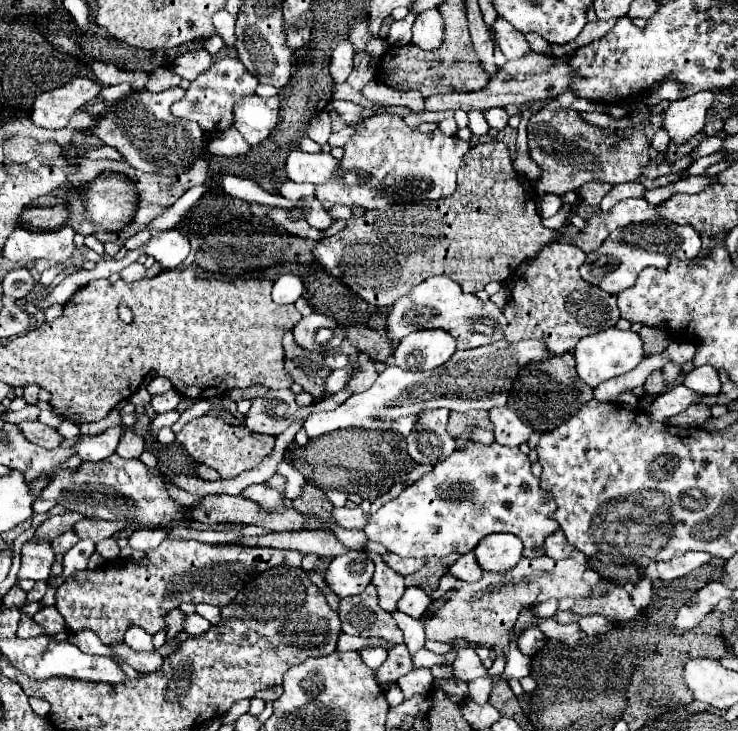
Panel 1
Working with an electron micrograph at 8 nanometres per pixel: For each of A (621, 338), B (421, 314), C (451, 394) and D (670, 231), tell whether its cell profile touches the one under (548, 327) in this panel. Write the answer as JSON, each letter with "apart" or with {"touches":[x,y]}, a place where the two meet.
{"A":{"touches":[590,335]},"B":{"touches":[506,321]},"C":{"touches":[530,338]},"D":{"touches":[592,283]}}

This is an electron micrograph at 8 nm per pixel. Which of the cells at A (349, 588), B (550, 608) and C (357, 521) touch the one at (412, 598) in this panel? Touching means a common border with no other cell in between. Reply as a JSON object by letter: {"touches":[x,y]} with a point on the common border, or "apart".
{"A":"apart","B":"apart","C":"apart"}

